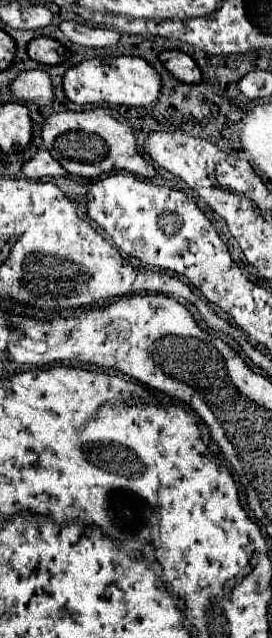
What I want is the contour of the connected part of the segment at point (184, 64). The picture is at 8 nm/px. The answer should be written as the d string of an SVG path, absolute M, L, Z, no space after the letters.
M166 51L160 55L160 61L182 83L194 83L196 85L202 81L202 71L198 69L196 61L182 51Z

